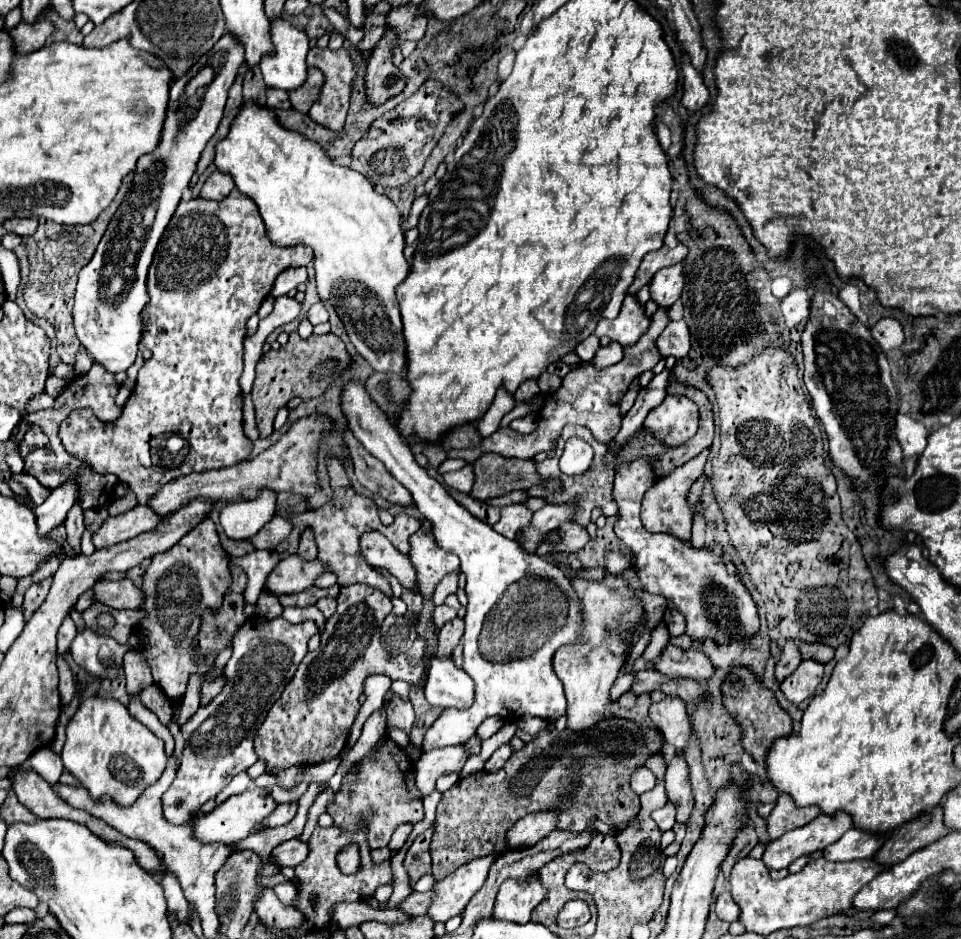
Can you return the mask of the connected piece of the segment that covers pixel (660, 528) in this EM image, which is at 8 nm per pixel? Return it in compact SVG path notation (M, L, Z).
M704 450L700 456L692 458L690 462L686 462L682 468L674 468L668 476L660 478L646 494L642 500L642 512L640 512L640 520L642 526L648 532L666 532L672 534L680 540L690 540L690 528L692 528L692 508L686 504L686 492L690 490L690 486L702 476L706 458L708 458L710 450Z

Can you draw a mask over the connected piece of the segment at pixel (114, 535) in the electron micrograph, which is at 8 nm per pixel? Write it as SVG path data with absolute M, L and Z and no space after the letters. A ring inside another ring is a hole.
M134 506L132 510L126 510L118 516L108 516L104 524L92 534L92 544L96 548L108 548L112 544L130 540L132 536L138 536L140 532L148 532L160 524L162 516L156 516L146 506Z

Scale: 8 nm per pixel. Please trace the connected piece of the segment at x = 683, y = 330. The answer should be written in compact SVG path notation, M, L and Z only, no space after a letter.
M684 320L680 322L670 322L664 332L656 340L656 348L660 352L660 358L674 356L676 360L682 360L688 350L690 350L690 336L688 336L688 326Z

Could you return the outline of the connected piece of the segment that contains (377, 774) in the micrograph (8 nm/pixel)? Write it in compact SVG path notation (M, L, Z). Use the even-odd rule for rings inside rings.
M386 736L380 738L370 754L360 762L358 776L354 782L342 780L340 792L334 794L332 804L328 804L326 812L334 818L336 824L348 824L356 812L364 812L364 808L376 808L376 816L372 816L372 832L368 832L368 842L372 848L388 846L394 830L400 824L418 824L424 818L422 794L414 784L412 776L412 760L406 750L394 742L386 742Z

